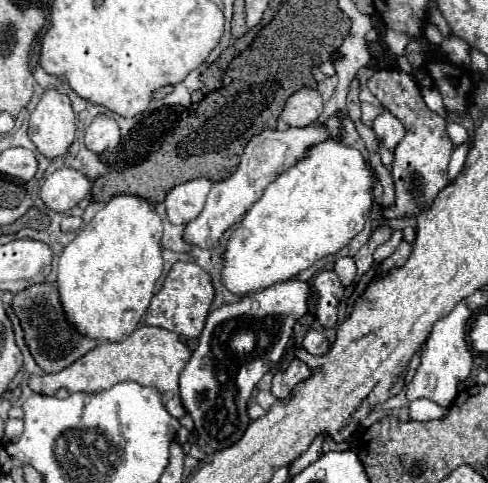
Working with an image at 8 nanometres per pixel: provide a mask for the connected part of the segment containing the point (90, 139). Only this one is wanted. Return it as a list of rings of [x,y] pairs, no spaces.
[[[99,115],[85,133],[85,147],[93,153],[103,153],[119,143],[119,127],[113,119]]]

